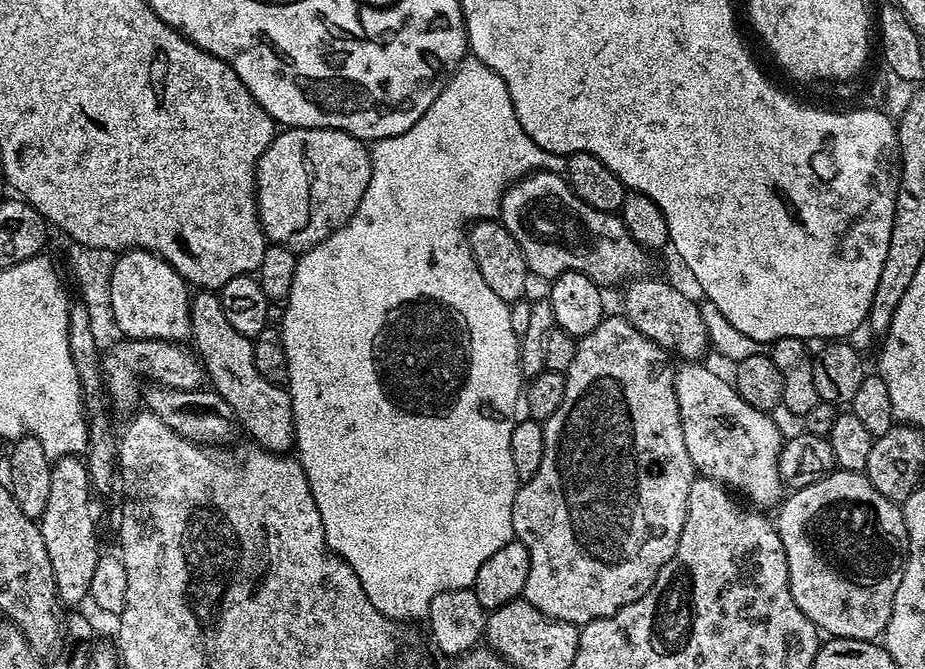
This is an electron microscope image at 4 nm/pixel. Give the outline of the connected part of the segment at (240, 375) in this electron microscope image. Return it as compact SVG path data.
M197 291L191 301L190 340L204 366L207 383L231 406L239 427L243 431L245 428L259 447L277 454L291 453L296 443L296 420L292 417L292 399L288 397L287 387L266 382L266 378L258 374L251 339L230 326L215 291Z

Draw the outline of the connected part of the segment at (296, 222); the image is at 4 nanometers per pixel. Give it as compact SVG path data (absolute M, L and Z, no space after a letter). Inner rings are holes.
M285 127L256 162L256 214L265 237L297 254L322 243L358 210L371 173L369 145L358 137L340 128Z

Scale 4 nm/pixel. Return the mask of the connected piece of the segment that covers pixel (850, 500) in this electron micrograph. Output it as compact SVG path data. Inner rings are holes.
M834 470L826 478L814 482L810 486L795 489L789 496L792 497L789 500L787 497L779 505L778 511L780 513L774 516L774 523L776 533L782 538L782 546L786 550L786 562L790 570L790 594L794 594L794 602L798 606L798 610L802 610L802 614L806 614L806 618L810 618L810 622L815 624L821 633L828 632L824 634L832 638L841 636L847 640L875 641L877 638L883 637L884 627L890 622L890 614L894 606L894 594L904 577L908 531L904 521L903 507L897 501L888 500L882 494L878 494L878 490L874 490L874 486L868 480L867 475L862 472Z

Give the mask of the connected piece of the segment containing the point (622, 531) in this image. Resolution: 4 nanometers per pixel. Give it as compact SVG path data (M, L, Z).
M620 314L605 315L598 327L576 341L574 362L570 362L570 370L563 373L562 406L558 406L558 410L554 410L554 414L550 414L550 418L543 421L542 466L538 466L538 474L534 474L534 478L523 481L517 487L512 511L512 530L515 539L521 540L530 554L530 578L526 578L523 599L529 600L534 607L542 610L542 614L546 614L552 620L583 626L592 620L612 616L627 604L638 602L638 598L642 598L642 594L646 594L650 586L654 586L662 566L666 566L666 562L674 558L674 550L678 550L678 538L682 534L682 526L686 526L690 486L697 480L698 473L686 450L684 419L680 416L680 403L676 397L674 368L673 365L668 365L668 359L670 356L665 349L642 335Z

